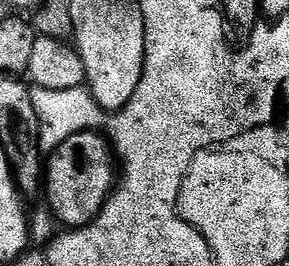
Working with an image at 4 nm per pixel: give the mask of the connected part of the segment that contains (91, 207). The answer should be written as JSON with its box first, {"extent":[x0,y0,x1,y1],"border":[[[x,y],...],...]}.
{"extent":[45,130,115,229],"border":[[[97,130],[77,132],[48,153],[45,192],[49,195],[50,210],[65,223],[66,229],[84,228],[97,219],[115,191],[113,164],[115,153],[108,139]]]}

